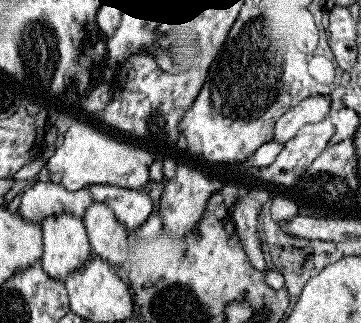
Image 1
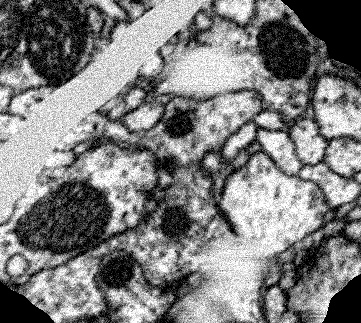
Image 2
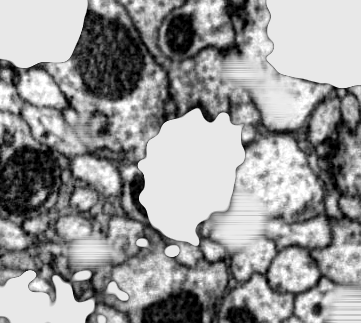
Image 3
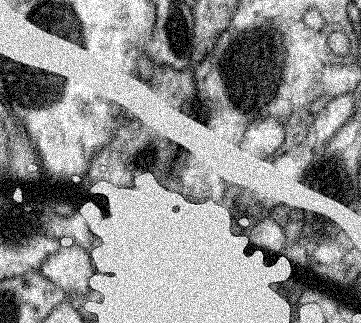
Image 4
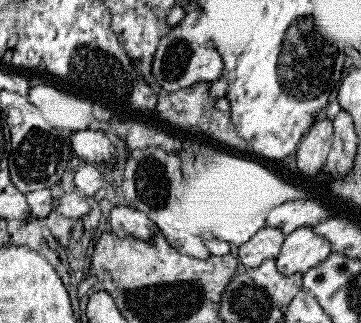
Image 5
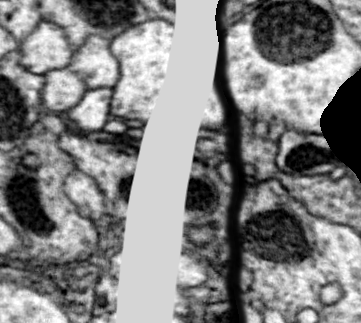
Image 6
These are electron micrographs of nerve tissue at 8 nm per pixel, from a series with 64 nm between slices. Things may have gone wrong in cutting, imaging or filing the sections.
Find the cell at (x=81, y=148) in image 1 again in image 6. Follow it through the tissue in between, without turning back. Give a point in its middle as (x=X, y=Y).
(x=157, y=75)

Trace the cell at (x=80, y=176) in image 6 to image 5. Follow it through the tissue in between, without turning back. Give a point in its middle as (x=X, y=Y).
(x=133, y=223)

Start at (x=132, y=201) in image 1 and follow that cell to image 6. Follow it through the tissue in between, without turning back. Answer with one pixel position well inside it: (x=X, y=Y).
(x=89, y=115)

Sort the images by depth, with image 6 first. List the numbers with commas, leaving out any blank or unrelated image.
6, 4, 5, 3, 2, 1

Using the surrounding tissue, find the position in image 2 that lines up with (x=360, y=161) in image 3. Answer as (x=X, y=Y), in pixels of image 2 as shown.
(x=328, y=280)

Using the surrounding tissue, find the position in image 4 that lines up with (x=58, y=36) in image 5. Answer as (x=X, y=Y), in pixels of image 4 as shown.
(x=303, y=7)

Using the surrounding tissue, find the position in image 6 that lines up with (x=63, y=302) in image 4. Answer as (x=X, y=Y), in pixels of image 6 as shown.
(x=13, y=42)

